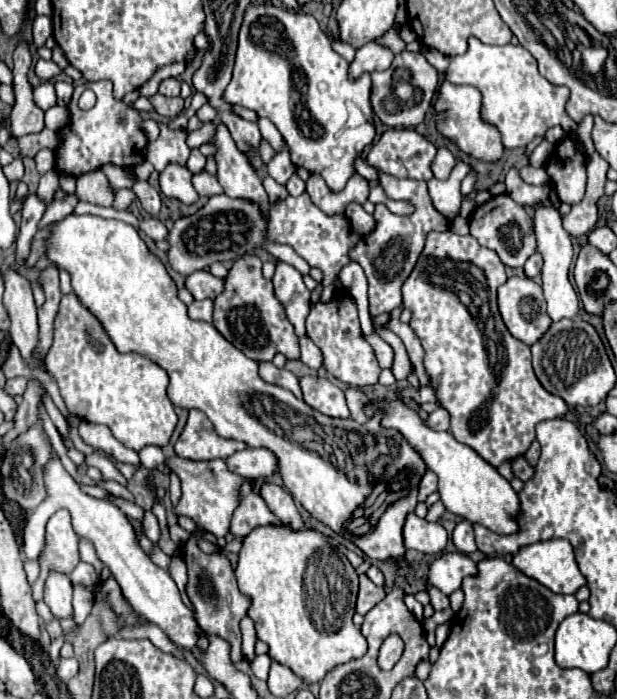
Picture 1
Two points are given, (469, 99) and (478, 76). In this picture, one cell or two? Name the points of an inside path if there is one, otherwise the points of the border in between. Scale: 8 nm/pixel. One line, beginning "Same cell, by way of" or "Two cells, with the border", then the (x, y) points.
Two cells, with the border (443, 78), (458, 86), (473, 86), (479, 90), (479, 93), (482, 93), (482, 120), (487, 125), (492, 125), (495, 129), (498, 129), (505, 149)

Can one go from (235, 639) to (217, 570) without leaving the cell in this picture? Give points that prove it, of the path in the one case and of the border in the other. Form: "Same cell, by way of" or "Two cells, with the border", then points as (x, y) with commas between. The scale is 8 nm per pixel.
Same cell, by way of (225, 634), (213, 576)

